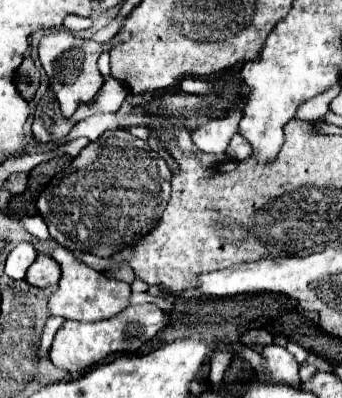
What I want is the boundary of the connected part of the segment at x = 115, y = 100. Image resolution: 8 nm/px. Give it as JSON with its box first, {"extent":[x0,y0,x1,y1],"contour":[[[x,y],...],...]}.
{"extent":[87,77,127,113],"contour":[[[109,77],[109,79],[105,79],[105,83],[99,89],[97,97],[87,105],[89,107],[89,113],[93,111],[93,105],[96,105],[96,108],[100,111],[116,112],[122,102],[125,101],[127,94],[125,85],[119,79]]]}

